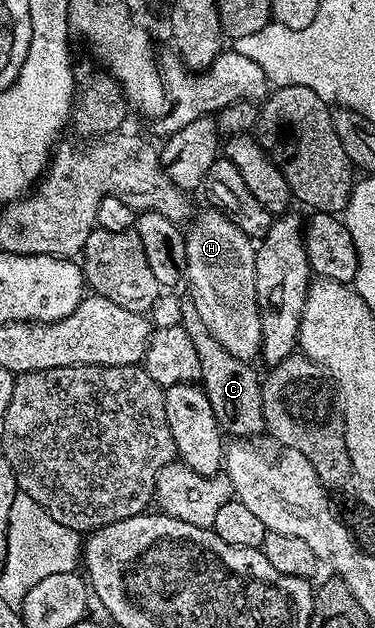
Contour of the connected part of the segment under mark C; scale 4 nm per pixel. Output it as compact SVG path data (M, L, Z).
M187 302L182 308L181 328L192 338L192 346L196 346L196 354L200 354L200 370L202 371L201 387L206 390L206 397L212 406L218 425L227 437L240 440L258 438L266 432L264 410L262 409L262 386L260 376L250 369L247 361L236 358L216 342L216 338L208 330L208 326L198 313L193 303Z

